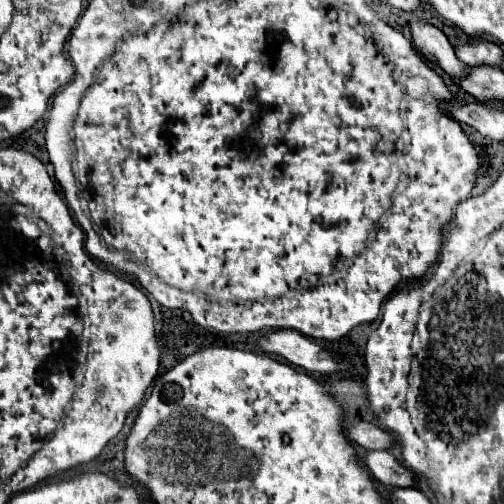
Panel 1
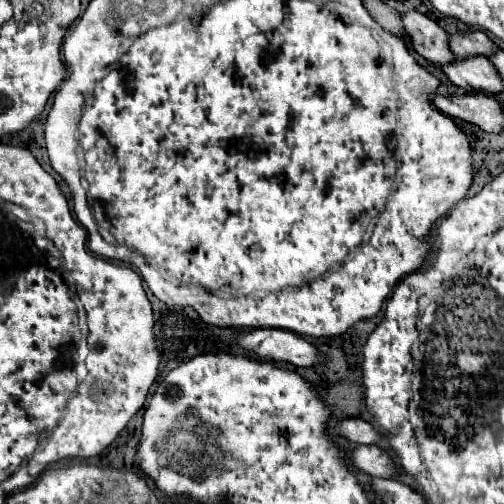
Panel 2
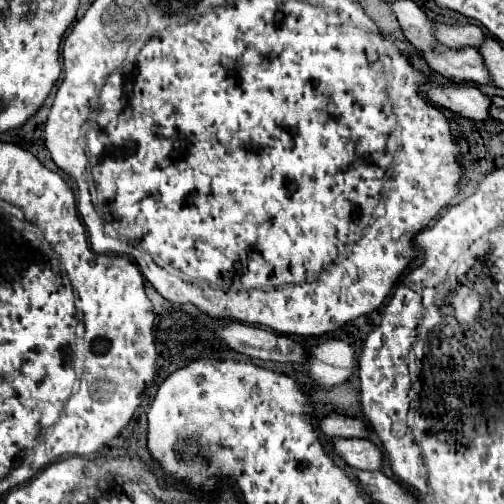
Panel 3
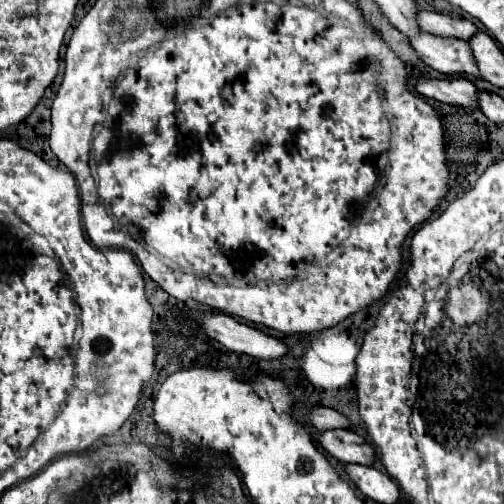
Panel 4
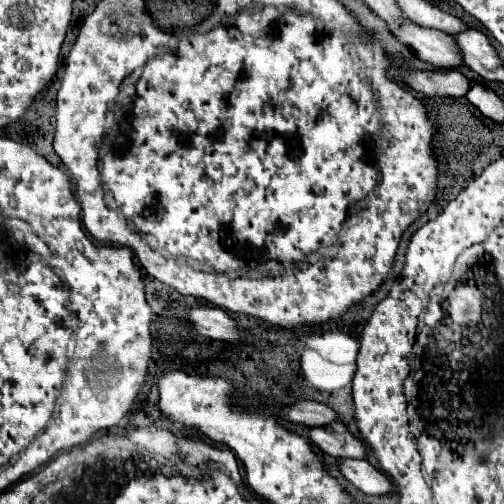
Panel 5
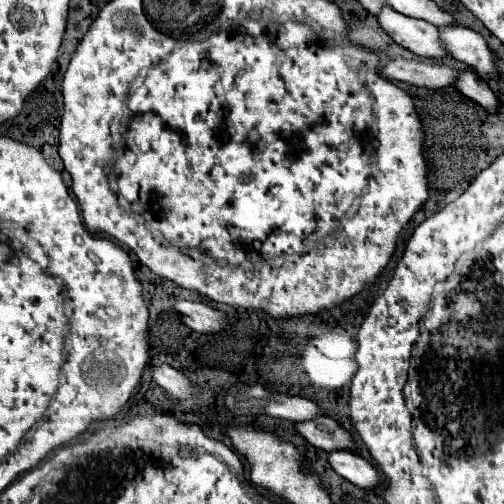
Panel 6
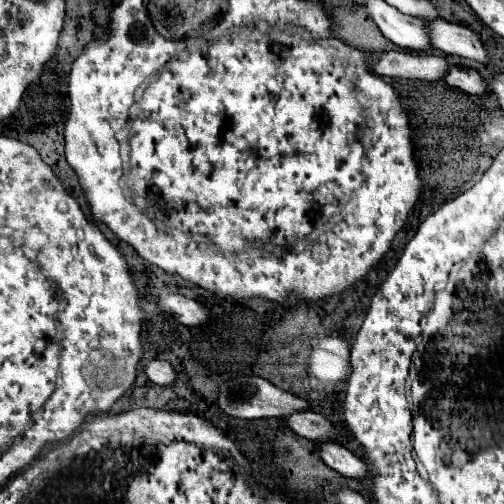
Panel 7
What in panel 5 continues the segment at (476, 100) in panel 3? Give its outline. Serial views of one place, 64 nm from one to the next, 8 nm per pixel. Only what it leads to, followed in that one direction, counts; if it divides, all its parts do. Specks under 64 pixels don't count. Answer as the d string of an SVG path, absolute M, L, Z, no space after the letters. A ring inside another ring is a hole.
M398 70L398 72L404 76L410 88L426 96L462 98L470 90L470 80L462 76L458 70L432 70L432 72Z

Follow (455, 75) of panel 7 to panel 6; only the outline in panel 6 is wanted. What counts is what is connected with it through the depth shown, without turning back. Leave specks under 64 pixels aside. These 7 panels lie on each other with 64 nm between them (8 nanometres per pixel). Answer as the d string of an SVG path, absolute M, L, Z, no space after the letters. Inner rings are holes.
M474 70L462 72L454 86L456 86L466 98L470 98L472 102L480 104L486 112L498 114L498 110L500 110L500 100L496 98L496 94L490 90L490 86L488 86Z

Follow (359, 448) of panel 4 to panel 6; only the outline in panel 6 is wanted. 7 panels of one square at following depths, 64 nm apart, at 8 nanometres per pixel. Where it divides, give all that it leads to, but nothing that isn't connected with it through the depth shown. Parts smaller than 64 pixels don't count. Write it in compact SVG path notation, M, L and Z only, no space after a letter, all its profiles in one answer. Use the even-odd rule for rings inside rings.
M320 416L318 420L308 420L296 424L298 432L316 448L324 452L334 452L334 450L348 450L354 452L354 440L348 430L344 430L334 418Z

